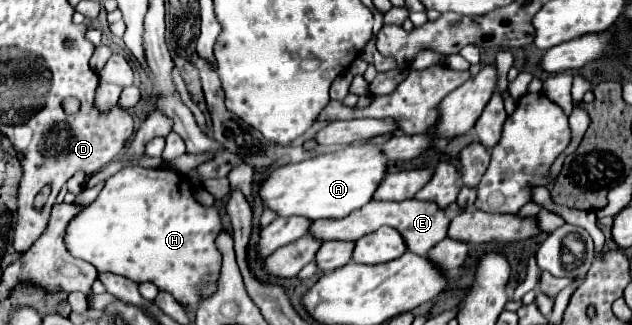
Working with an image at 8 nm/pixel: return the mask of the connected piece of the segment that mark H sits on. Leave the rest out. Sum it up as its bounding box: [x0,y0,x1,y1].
[65,167,221,309]

